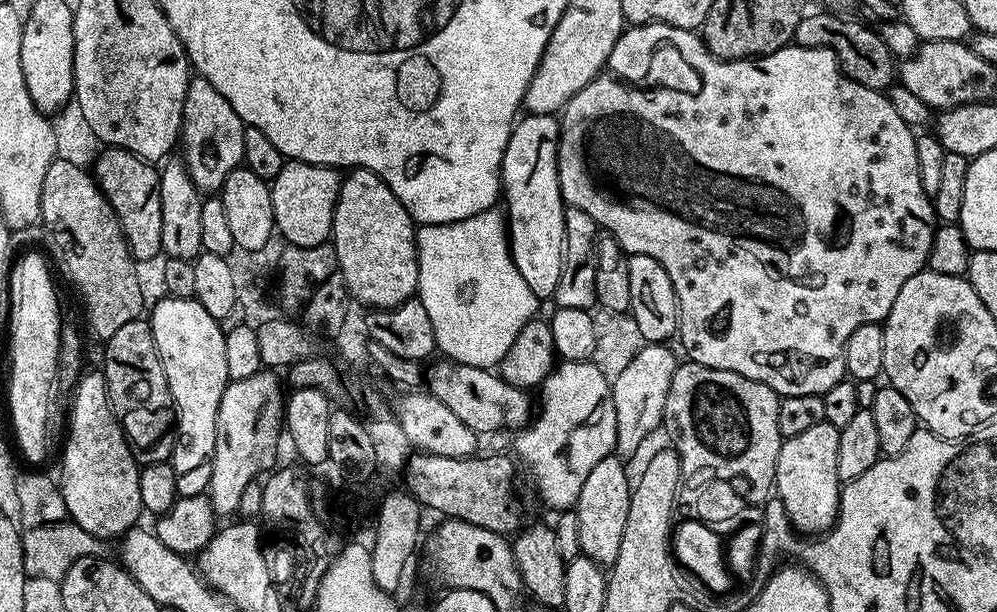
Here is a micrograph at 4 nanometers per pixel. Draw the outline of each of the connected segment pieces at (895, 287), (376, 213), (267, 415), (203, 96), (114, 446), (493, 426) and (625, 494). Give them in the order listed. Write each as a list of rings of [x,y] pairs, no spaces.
[[[657,22],[657,23],[655,23],[655,24],[633,24],[633,25],[631,25],[631,26],[628,26],[628,27],[625,27],[625,29],[624,29],[624,33],[623,33],[623,34],[622,34],[622,35],[621,35],[621,36],[620,36],[620,37],[619,37],[619,38],[618,38],[618,42],[614,42],[614,50],[610,50],[610,58],[609,58],[609,59],[608,59],[608,66],[607,66],[607,69],[606,69],[606,70],[605,70],[605,71],[603,71],[603,72],[601,72],[601,73],[600,73],[600,75],[599,75],[599,76],[596,76],[596,77],[595,77],[595,78],[594,78],[594,79],[592,79],[592,80],[591,80],[591,82],[590,82],[590,83],[589,83],[589,84],[588,84],[588,85],[587,85],[587,86],[586,86],[586,87],[584,87],[584,88],[583,88],[583,89],[582,89],[582,90],[578,90],[578,94],[574,94],[574,98],[570,98],[570,102],[569,102],[569,103],[568,103],[568,105],[567,105],[567,106],[565,106],[565,107],[564,107],[564,109],[562,109],[562,115],[561,115],[561,116],[560,116],[560,117],[559,117],[559,122],[560,122],[560,145],[559,145],[559,146],[558,146],[558,150],[557,150],[557,151],[556,151],[556,153],[557,153],[557,154],[558,154],[558,182],[559,182],[559,183],[560,183],[560,189],[561,189],[561,190],[562,190],[562,198],[563,198],[563,199],[564,199],[564,202],[565,202],[565,205],[567,205],[567,207],[570,207],[570,208],[577,208],[577,209],[578,209],[578,210],[586,210],[586,214],[590,214],[590,218],[594,218],[594,222],[595,222],[595,223],[596,223],[596,224],[597,224],[597,225],[598,225],[598,226],[599,226],[599,227],[600,227],[600,228],[601,228],[601,229],[603,229],[603,231],[604,231],[604,232],[605,232],[605,233],[608,233],[608,234],[610,234],[610,235],[612,235],[612,236],[613,236],[613,238],[614,238],[614,239],[616,239],[616,240],[617,240],[617,242],[619,242],[619,243],[620,243],[620,245],[621,245],[621,247],[622,247],[622,248],[623,248],[623,249],[624,249],[624,251],[626,251],[626,253],[628,253],[628,254],[631,254],[631,255],[633,255],[633,256],[637,256],[637,255],[638,255],[638,254],[646,254],[646,255],[647,255],[647,256],[649,256],[649,257],[650,257],[650,258],[654,258],[654,259],[655,259],[655,260],[656,260],[656,261],[658,261],[658,262],[659,262],[659,263],[660,263],[660,265],[661,265],[661,266],[662,266],[662,270],[666,270],[666,274],[670,274],[670,282],[671,282],[671,283],[672,283],[672,285],[673,285],[673,286],[674,286],[674,294],[675,294],[675,295],[676,295],[676,307],[677,307],[677,309],[678,309],[678,341],[679,341],[679,340],[680,340],[680,344],[681,344],[681,346],[682,346],[682,347],[684,347],[684,352],[685,352],[685,354],[686,354],[686,355],[688,355],[688,356],[685,356],[685,357],[687,357],[687,359],[688,359],[688,360],[689,360],[689,361],[691,361],[691,363],[693,363],[693,364],[701,364],[701,365],[702,365],[702,366],[706,366],[706,367],[707,367],[707,368],[713,368],[713,369],[714,369],[714,370],[730,370],[730,371],[731,371],[731,372],[733,372],[733,373],[734,373],[734,374],[742,374],[742,378],[750,378],[750,379],[751,379],[751,380],[757,380],[757,381],[758,381],[758,382],[762,382],[762,383],[763,383],[763,384],[765,384],[765,385],[766,385],[766,386],[770,386],[770,387],[771,387],[771,388],[772,388],[772,389],[773,389],[773,390],[774,390],[774,391],[776,391],[776,394],[777,394],[777,396],[779,396],[779,397],[782,397],[782,396],[793,396],[793,395],[794,395],[794,394],[814,394],[814,395],[815,395],[815,396],[823,396],[823,395],[824,395],[824,392],[825,392],[825,391],[826,391],[826,390],[830,390],[830,386],[834,386],[834,385],[835,385],[835,384],[836,384],[836,383],[837,383],[837,382],[838,382],[838,381],[840,381],[840,380],[843,380],[843,379],[845,379],[845,376],[846,376],[846,365],[845,365],[845,363],[844,363],[844,347],[845,347],[845,346],[846,346],[846,342],[847,342],[847,341],[848,341],[848,339],[849,339],[849,338],[850,338],[850,334],[854,334],[854,330],[858,330],[858,326],[866,326],[866,325],[867,325],[867,324],[880,324],[880,323],[881,323],[881,322],[883,322],[883,320],[884,320],[884,319],[886,319],[886,317],[888,317],[888,315],[889,315],[889,314],[890,314],[890,306],[894,306],[894,298],[898,298],[898,290],[902,290],[902,286],[906,286],[906,282],[910,282],[910,278],[914,278],[914,274],[918,274],[918,273],[919,273],[919,272],[922,272],[922,271],[925,271],[925,268],[926,268],[926,265],[927,265],[927,263],[928,263],[928,255],[929,255],[929,254],[930,254],[930,246],[931,246],[931,245],[932,245],[932,239],[933,239],[933,238],[934,238],[934,234],[935,234],[935,233],[936,233],[936,229],[937,229],[937,227],[938,227],[938,221],[937,221],[937,219],[936,219],[936,210],[935,210],[935,208],[933,208],[933,207],[932,207],[932,197],[930,197],[930,196],[927,196],[927,195],[926,195],[926,194],[925,194],[925,193],[924,193],[924,191],[923,191],[923,190],[922,190],[922,178],[918,178],[918,150],[917,150],[917,149],[916,149],[916,138],[917,138],[917,133],[916,133],[916,132],[915,132],[915,131],[914,131],[914,129],[912,129],[912,128],[911,128],[911,127],[910,127],[910,125],[909,125],[909,124],[907,124],[907,123],[906,123],[906,122],[902,122],[902,117],[901,117],[901,115],[899,115],[899,114],[898,114],[898,110],[894,110],[894,106],[893,106],[893,105],[892,105],[892,103],[891,103],[891,102],[889,102],[889,100],[888,100],[888,97],[887,97],[887,95],[885,95],[885,93],[884,93],[884,92],[883,92],[883,91],[880,91],[880,90],[877,90],[877,89],[874,89],[874,88],[871,88],[871,87],[870,87],[870,86],[862,86],[862,85],[861,85],[861,84],[859,84],[859,83],[858,83],[858,82],[854,82],[854,81],[853,81],[853,80],[851,80],[851,78],[850,78],[850,77],[848,77],[848,75],[846,75],[846,73],[844,73],[844,72],[842,72],[842,71],[840,71],[840,63],[839,63],[839,62],[838,62],[838,58],[837,58],[837,57],[836,57],[836,56],[835,56],[835,55],[834,55],[834,53],[832,53],[832,52],[831,52],[831,51],[830,51],[830,50],[826,50],[826,49],[825,49],[825,48],[807,48],[807,47],[806,47],[806,46],[802,46],[802,45],[801,45],[801,44],[797,44],[797,43],[795,43],[795,42],[793,42],[793,43],[791,43],[791,44],[789,44],[789,45],[788,45],[788,47],[787,47],[787,48],[779,48],[779,50],[778,50],[778,51],[777,51],[777,52],[771,52],[771,54],[770,54],[770,55],[768,55],[768,56],[761,56],[761,57],[759,57],[759,58],[749,58],[749,59],[746,59],[746,60],[719,60],[719,59],[718,59],[718,57],[717,57],[717,56],[715,56],[715,55],[714,55],[714,54],[713,54],[713,53],[712,53],[712,51],[710,51],[710,50],[709,50],[709,48],[708,48],[708,47],[706,47],[706,46],[705,46],[705,44],[704,44],[704,41],[703,41],[703,39],[701,39],[701,37],[700,37],[700,36],[699,36],[699,35],[697,35],[697,33],[696,33],[696,32],[695,32],[695,31],[693,31],[693,29],[690,29],[690,28],[679,28],[679,27],[678,27],[678,26],[670,26],[670,25],[669,25],[669,24],[661,24],[661,23],[659,23],[659,22]]]
[[[353,168],[341,179],[330,243],[336,249],[338,274],[359,303],[372,310],[396,308],[417,295],[416,229],[406,206],[378,174]]]
[[[262,370],[258,374],[250,374],[250,378],[233,380],[222,394],[222,402],[218,406],[216,419],[216,449],[212,459],[214,470],[210,474],[206,493],[208,499],[212,501],[212,509],[215,510],[217,517],[224,518],[224,516],[238,513],[242,492],[246,490],[251,480],[257,479],[261,475],[259,472],[267,473],[276,464],[274,463],[276,451],[280,448],[280,436],[282,440],[284,428],[286,392],[280,389],[280,380],[275,374],[277,373],[272,370]]]
[[[199,74],[188,81],[184,103],[184,124],[180,127],[179,143],[184,144],[182,163],[188,168],[194,186],[204,194],[219,193],[220,187],[234,169],[244,162],[244,129],[246,125],[234,114],[234,106]]]
[[[85,371],[77,380],[70,400],[70,427],[64,444],[64,465],[60,468],[62,507],[73,524],[91,536],[123,537],[142,516],[138,478],[140,468],[128,447],[128,439],[108,402],[103,371]]]
[[[447,358],[439,359],[433,359],[427,365],[427,391],[431,392],[434,398],[438,398],[442,406],[447,406],[459,420],[466,422],[470,430],[484,434],[484,432],[500,432],[503,428],[523,430],[529,427],[533,419],[532,400],[525,389],[515,388],[513,384],[506,382],[503,376],[487,368],[453,364]]]
[[[616,454],[602,458],[602,462],[598,462],[594,470],[590,470],[585,484],[582,485],[582,494],[578,494],[574,505],[581,553],[601,566],[610,566],[616,561],[618,550],[622,546],[622,534],[626,530],[632,484],[623,463],[625,461]]]

